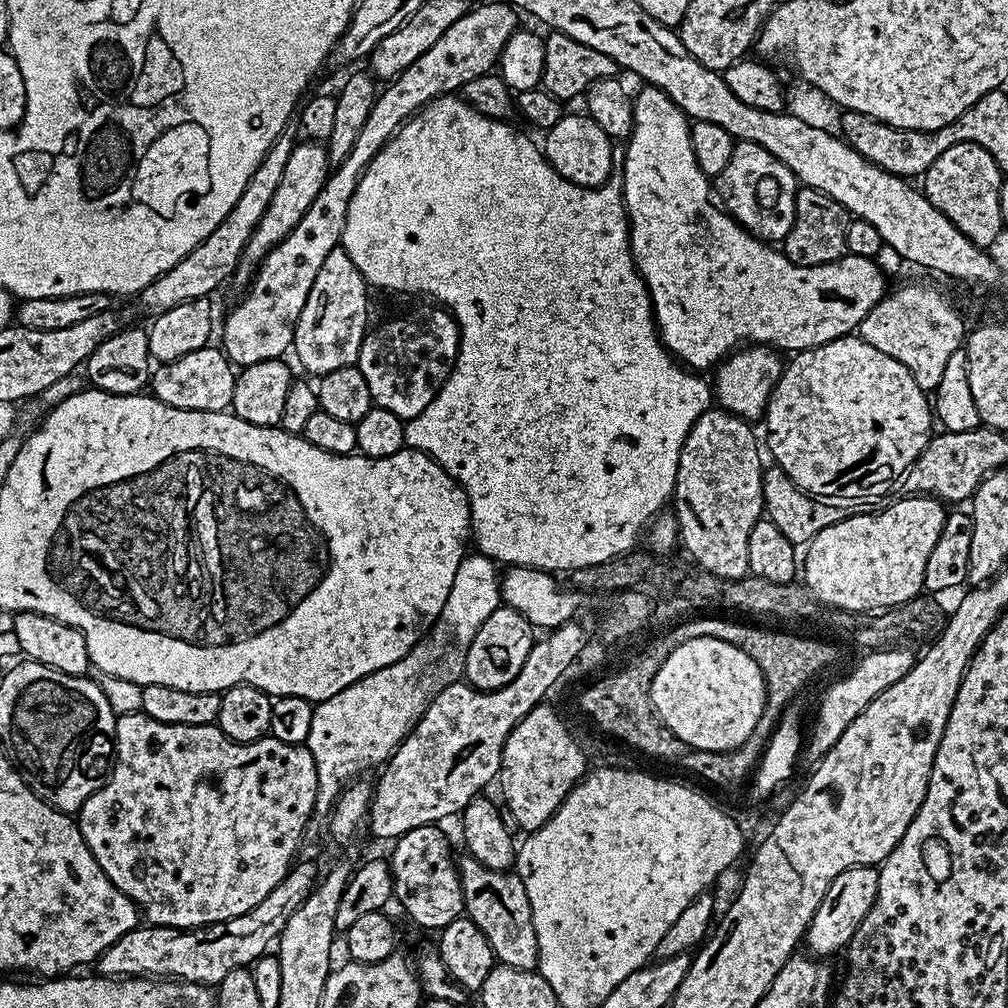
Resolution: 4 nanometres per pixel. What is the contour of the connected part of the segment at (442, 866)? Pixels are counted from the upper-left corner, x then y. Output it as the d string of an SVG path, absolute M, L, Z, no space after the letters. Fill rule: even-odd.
M436 824L418 826L406 834L402 834L391 845L390 867L392 869L392 891L395 903L404 907L404 912L420 928L433 928L439 930L450 926L450 922L461 919L465 915L464 895L462 894L462 882L460 881L460 869L457 861L452 860L452 848L444 837L443 827Z

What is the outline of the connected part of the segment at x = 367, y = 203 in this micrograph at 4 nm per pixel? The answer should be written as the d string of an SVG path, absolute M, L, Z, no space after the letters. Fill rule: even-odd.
M459 95L439 96L431 104L425 104L411 120L407 120L400 131L384 145L383 150L369 162L350 198L342 247L350 262L358 266L365 281L373 289L389 288L392 292L421 292L424 296L433 296L437 305L447 308L455 316L460 328L456 365L446 378L442 390L438 390L434 402L430 402L430 406L426 406L422 414L405 423L404 442L407 447L425 452L434 462L441 464L446 474L453 476L462 491L468 495L472 515L470 536L474 541L474 548L476 544L481 553L465 555L464 561L458 566L446 606L442 606L440 617L432 625L430 634L417 640L398 662L346 686L346 690L319 701L313 707L306 747L314 758L318 790L314 810L308 820L306 836L309 841L325 835L332 809L336 807L336 800L344 793L344 789L357 778L363 777L360 775L367 768L372 768L375 764L383 765L422 718L432 698L463 677L466 654L470 642L474 642L474 634L478 634L482 622L486 622L486 618L490 618L490 614L494 614L494 610L502 604L502 572L501 569L496 569L492 560L497 560L503 566L540 568L549 574L571 574L575 568L594 566L598 562L613 560L616 556L633 551L637 547L636 539L639 536L641 539L642 533L651 525L657 513L667 505L664 503L673 499L678 458L684 439L690 434L694 422L698 422L700 415L714 404L714 392L709 381L707 384L706 381L699 380L695 371L681 366L660 339L654 323L652 297L632 260L628 210L624 207L623 175L609 176L608 181L598 188L584 188L581 184L570 182L548 163L537 141L535 144L530 137L515 132L510 125L511 123L478 114L478 110L470 107Z

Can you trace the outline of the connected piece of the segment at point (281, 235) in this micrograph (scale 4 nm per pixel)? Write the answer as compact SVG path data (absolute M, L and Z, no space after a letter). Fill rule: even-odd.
M320 142L297 143L290 154L290 162L286 162L286 171L282 173L282 182L278 182L278 190L274 190L274 198L270 200L266 214L262 214L262 222L258 222L250 242L246 242L246 250L236 268L235 279L237 281L251 281L260 263L268 256L268 251L281 244L290 234L290 230L294 230L294 226L298 226L298 222L302 222L302 214L306 214L306 210L310 210L314 198L318 198L329 175L327 147Z

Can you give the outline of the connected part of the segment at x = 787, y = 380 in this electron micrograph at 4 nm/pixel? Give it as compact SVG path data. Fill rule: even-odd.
M849 334L840 336L837 340L826 342L817 348L808 348L805 352L797 352L787 361L786 367L781 371L780 380L776 384L772 396L768 399L768 407L762 417L762 424L768 427L768 448L772 451L775 467L781 468L790 479L802 489L803 492L817 498L843 498L845 501L860 500L863 496L880 496L892 488L892 483L899 481L912 467L914 461L920 457L922 450L927 446L934 429L934 408L929 397L914 382L910 370L902 366L890 354L882 354L882 350L874 350L870 342L861 340L859 335Z

